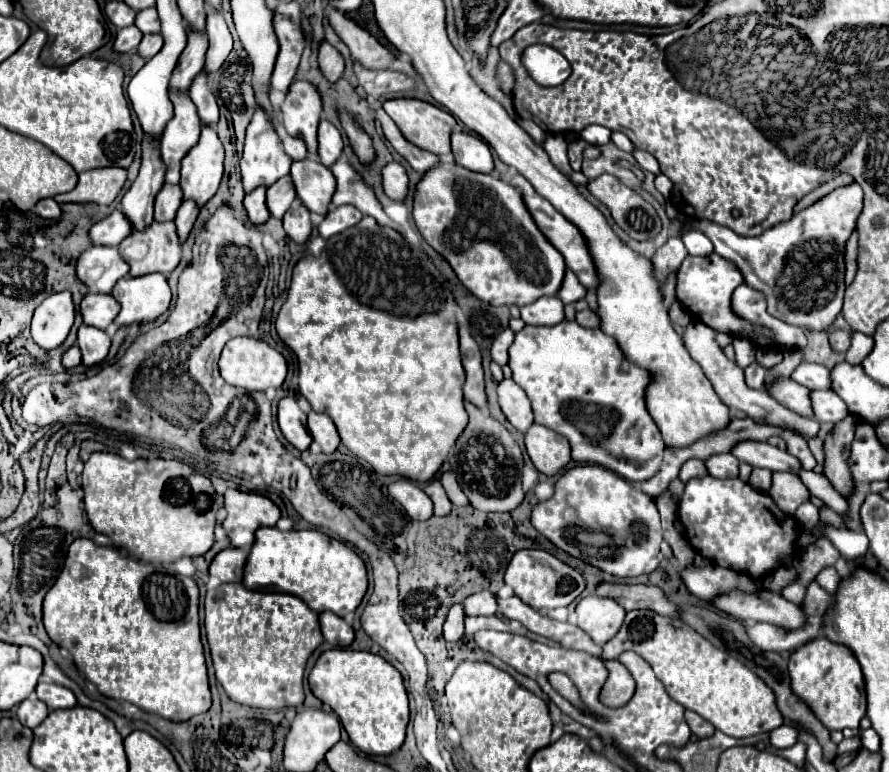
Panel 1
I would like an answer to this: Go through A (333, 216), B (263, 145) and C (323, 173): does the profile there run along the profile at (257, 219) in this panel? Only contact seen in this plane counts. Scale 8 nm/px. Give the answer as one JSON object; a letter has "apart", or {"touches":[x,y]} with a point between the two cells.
{"A":"apart","B":{"touches":[255,189]},"C":"apart"}

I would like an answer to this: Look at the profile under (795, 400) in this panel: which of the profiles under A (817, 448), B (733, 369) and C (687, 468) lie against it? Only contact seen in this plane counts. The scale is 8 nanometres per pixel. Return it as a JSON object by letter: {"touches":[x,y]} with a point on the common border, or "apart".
{"A":"apart","B":{"touches":[787,408]},"C":"apart"}

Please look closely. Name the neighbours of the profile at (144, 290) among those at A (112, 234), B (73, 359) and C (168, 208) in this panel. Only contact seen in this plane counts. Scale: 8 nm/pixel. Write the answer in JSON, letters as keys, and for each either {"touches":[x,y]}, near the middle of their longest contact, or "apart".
{"A":"apart","B":"apart","C":"apart"}

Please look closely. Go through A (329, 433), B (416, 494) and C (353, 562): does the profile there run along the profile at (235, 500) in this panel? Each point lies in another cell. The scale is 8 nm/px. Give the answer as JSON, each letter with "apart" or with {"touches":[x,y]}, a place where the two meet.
{"A":"apart","B":"apart","C":{"touches":[257,530]}}

